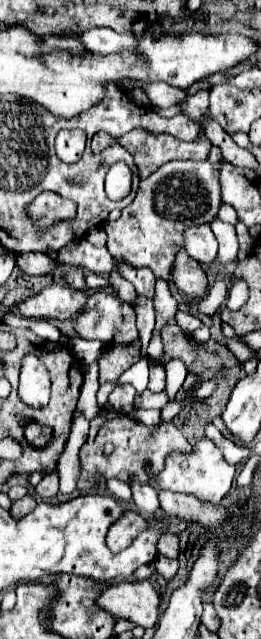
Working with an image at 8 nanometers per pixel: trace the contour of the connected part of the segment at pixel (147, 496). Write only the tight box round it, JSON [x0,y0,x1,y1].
[132,482,160,518]

